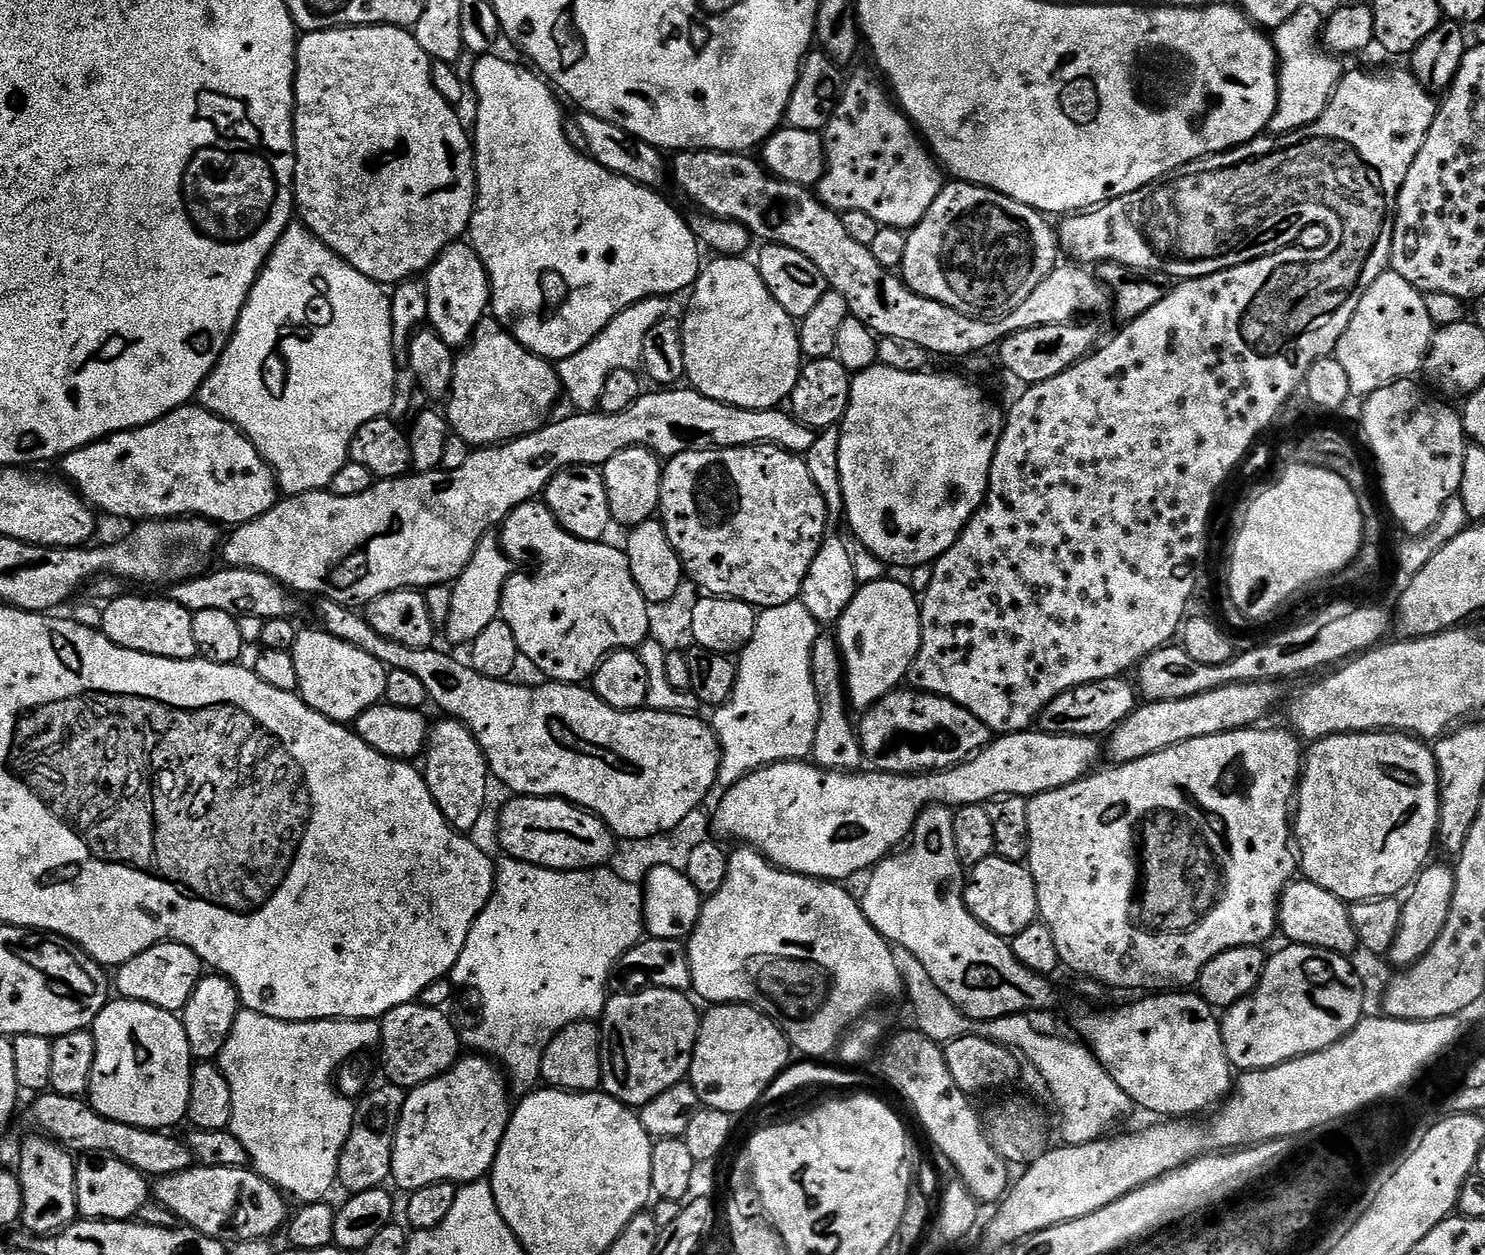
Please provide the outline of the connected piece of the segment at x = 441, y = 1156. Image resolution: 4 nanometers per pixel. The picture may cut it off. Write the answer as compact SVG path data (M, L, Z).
M479 1054L461 1055L456 1063L451 1065L441 1076L436 1076L433 1080L428 1080L425 1084L417 1086L413 1092L409 1091L404 1098L402 1106L402 1114L398 1122L398 1130L396 1131L396 1141L394 1142L394 1150L392 1151L392 1174L391 1179L396 1180L398 1187L404 1191L404 1194L417 1192L422 1186L430 1186L431 1184L454 1184L463 1186L472 1183L473 1180L483 1180L492 1171L492 1163L496 1161L496 1155L500 1149L500 1143L504 1137L504 1132L508 1128L508 1121L512 1115L513 1105L508 1104L508 1096L510 1097L510 1088L506 1083L506 1076L503 1071L489 1057Z

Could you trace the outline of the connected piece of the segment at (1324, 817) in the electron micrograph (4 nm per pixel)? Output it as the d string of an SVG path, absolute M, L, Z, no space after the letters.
M1381 730L1379 732L1339 732L1337 736L1328 736L1325 740L1315 741L1307 749L1302 760L1302 775L1298 785L1298 795L1294 801L1294 844L1298 849L1298 868L1303 879L1330 890L1338 899L1349 905L1363 900L1386 900L1399 897L1405 890L1411 889L1416 877L1429 863L1428 855L1432 844L1437 843L1440 830L1440 771L1436 769L1435 751L1425 741L1402 732Z

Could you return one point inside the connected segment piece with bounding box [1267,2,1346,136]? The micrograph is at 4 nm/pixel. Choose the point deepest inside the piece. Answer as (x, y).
(1309, 74)

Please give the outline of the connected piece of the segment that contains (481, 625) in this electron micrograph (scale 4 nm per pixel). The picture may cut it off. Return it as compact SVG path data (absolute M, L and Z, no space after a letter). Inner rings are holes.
M490 531L478 542L474 550L474 558L466 562L462 574L451 585L450 614L446 631L452 644L471 645L473 640L490 626L500 616L500 603L506 582L514 571L514 565L500 544L500 537L495 531Z

